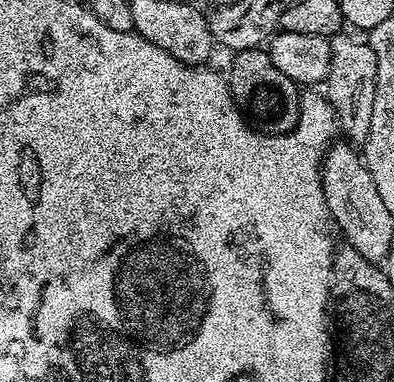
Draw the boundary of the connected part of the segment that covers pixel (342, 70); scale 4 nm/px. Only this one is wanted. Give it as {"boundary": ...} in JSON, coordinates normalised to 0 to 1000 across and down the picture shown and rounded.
{"boundary":[[[860,89],[835,97],[843,131],[843,162],[832,173],[832,194],[822,212],[822,249],[838,264],[853,335],[868,346],[891,380],[914,382],[934,361],[934,330],[944,325],[944,257],[954,257],[954,141],[944,141],[937,113],[926,102],[906,105],[898,94]]]}

